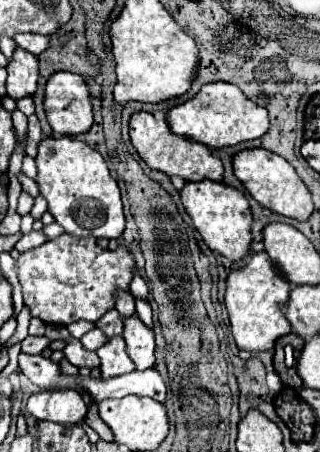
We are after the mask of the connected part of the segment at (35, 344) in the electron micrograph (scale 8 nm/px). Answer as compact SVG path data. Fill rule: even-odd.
M26 336L22 340L22 352L24 354L42 354L44 348L48 348L50 340L46 336Z

